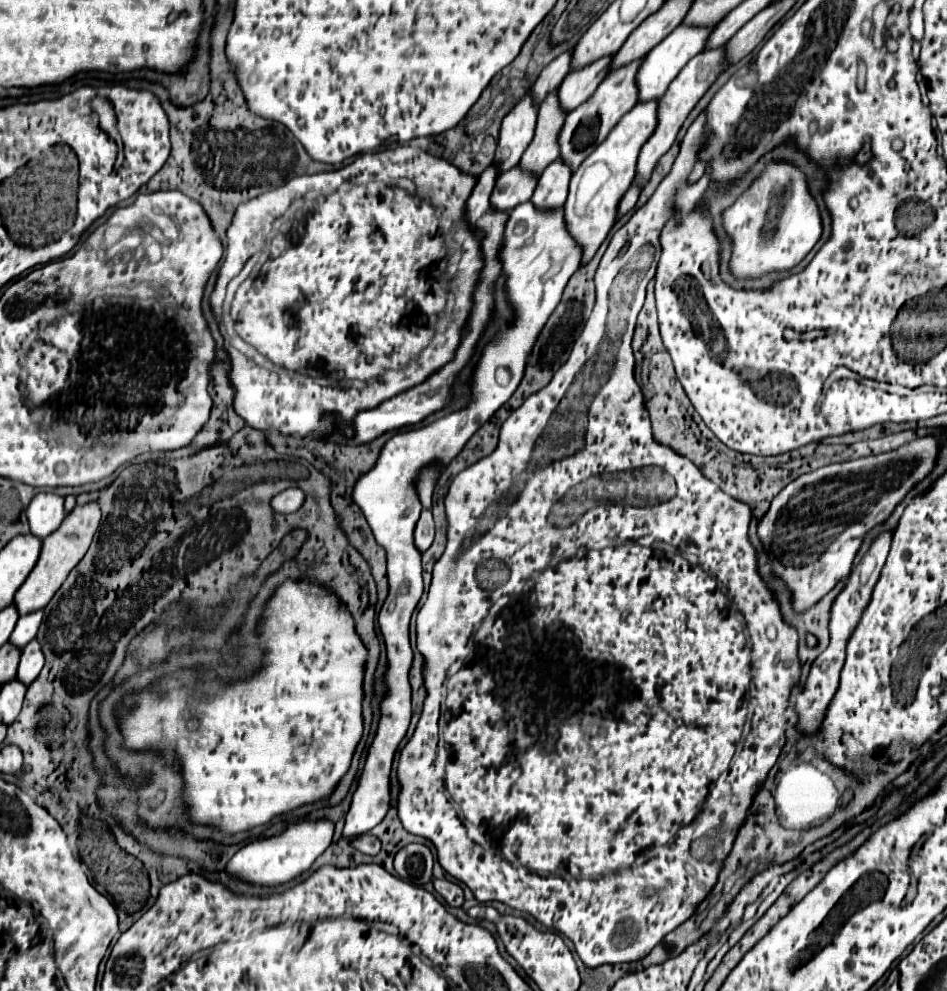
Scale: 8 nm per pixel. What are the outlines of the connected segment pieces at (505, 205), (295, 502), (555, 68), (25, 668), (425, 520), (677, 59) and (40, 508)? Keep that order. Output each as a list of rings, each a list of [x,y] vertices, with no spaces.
[[[515,166],[499,174],[495,190],[491,194],[491,206],[495,210],[513,210],[517,204],[531,200],[531,194],[537,186],[537,176],[533,172]]]
[[[287,488],[279,496],[273,498],[273,506],[301,506],[305,502],[305,494],[299,488]]]
[[[571,50],[559,54],[553,62],[549,62],[541,70],[541,74],[539,74],[537,82],[535,82],[535,88],[533,88],[533,94],[535,94],[535,102],[537,104],[541,104],[541,100],[563,82],[563,78],[569,72],[569,62],[571,62]]]
[[[33,638],[21,652],[23,654],[21,654],[17,678],[29,686],[39,676],[43,664],[45,664],[45,656],[43,656],[43,650],[41,650],[41,644],[37,642],[37,638]]]
[[[423,510],[421,518],[419,518],[417,526],[415,526],[415,546],[417,546],[417,550],[421,554],[433,544],[433,536],[435,536],[435,528],[433,528],[431,510]]]
[[[681,24],[677,26],[663,42],[659,42],[643,60],[643,66],[639,68],[637,74],[637,88],[639,88],[639,102],[647,102],[647,100],[657,100],[659,96],[663,96],[667,92],[667,86],[675,80],[675,76],[681,72],[681,68],[699,52],[703,52],[703,48],[707,46],[707,32],[715,30],[715,26],[707,26],[707,28],[695,28],[695,26],[687,26]]]
[[[39,492],[31,504],[27,506],[27,518],[29,518],[29,528],[31,534],[37,538],[47,538],[47,534],[55,532],[63,518],[65,518],[65,510],[63,510],[63,502],[65,498],[53,492]]]

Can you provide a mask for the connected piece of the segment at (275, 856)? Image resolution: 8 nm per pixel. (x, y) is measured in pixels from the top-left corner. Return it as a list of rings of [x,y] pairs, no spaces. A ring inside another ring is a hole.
[[[327,818],[325,820],[305,820],[305,822],[299,822],[299,824],[291,824],[275,836],[255,840],[255,842],[247,844],[245,848],[241,848],[231,858],[231,862],[227,864],[227,872],[231,876],[237,876],[241,880],[247,880],[247,882],[259,884],[259,886],[285,884],[285,882],[297,878],[299,874],[303,874],[305,870],[311,868],[311,864],[333,842],[333,832],[335,832],[335,824]],[[253,844],[259,844],[259,846],[253,848]]]

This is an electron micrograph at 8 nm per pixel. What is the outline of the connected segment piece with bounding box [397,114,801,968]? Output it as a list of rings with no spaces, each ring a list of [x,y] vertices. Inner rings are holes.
[[[699,114],[699,118],[689,126],[689,130],[687,130],[687,134],[685,134],[685,138],[683,138],[683,142],[681,142],[681,152],[679,152],[679,156],[677,156],[677,160],[675,160],[675,164],[673,164],[673,168],[671,168],[671,172],[667,174],[667,178],[659,184],[659,188],[655,190],[655,194],[649,198],[649,202],[643,206],[643,208],[639,208],[633,216],[631,216],[631,220],[625,224],[625,226],[621,226],[615,234],[613,234],[613,238],[611,238],[611,242],[609,242],[609,248],[607,248],[607,252],[603,254],[603,258],[601,258],[601,264],[599,264],[599,268],[597,268],[597,274],[595,274],[595,286],[597,286],[597,304],[595,304],[595,308],[593,308],[593,312],[591,312],[591,316],[589,316],[589,320],[587,320],[587,324],[585,324],[585,330],[581,332],[581,336],[577,338],[577,342],[575,342],[575,346],[573,346],[573,350],[571,350],[571,356],[569,356],[569,360],[555,372],[555,376],[553,376],[553,380],[543,388],[543,390],[539,390],[539,392],[535,392],[535,394],[531,394],[523,404],[521,404],[521,408],[517,408],[505,422],[503,422],[503,426],[501,426],[501,436],[499,436],[499,444],[497,444],[497,448],[495,448],[495,452],[493,454],[489,454],[487,458],[481,458],[479,462],[475,462],[475,464],[471,464],[469,468],[465,468],[463,472],[459,472],[455,478],[453,478],[453,482],[451,482],[451,488],[449,488],[449,492],[447,492],[447,496],[445,496],[445,512],[447,512],[447,546],[445,546],[445,552],[441,554],[441,558],[435,562],[435,566],[433,566],[433,580],[431,580],[431,588],[429,588],[429,594],[427,594],[427,602],[421,606],[421,610],[419,610],[419,616],[417,616],[417,650],[423,654],[423,674],[425,674],[425,688],[427,688],[427,698],[425,698],[425,704],[423,704],[423,714],[421,714],[421,718],[419,718],[419,724],[417,724],[417,728],[415,728],[415,734],[413,736],[435,736],[435,754],[429,754],[429,752],[425,752],[423,750],[423,746],[417,746],[415,742],[407,742],[405,744],[405,748],[401,750],[401,756],[399,756],[399,766],[397,766],[397,780],[399,780],[399,796],[397,796],[397,814],[399,814],[399,820],[401,820],[401,824],[403,824],[403,828],[409,832],[409,834],[417,834],[417,836],[423,836],[423,838],[427,838],[429,842],[433,842],[435,844],[435,848],[437,848],[437,860],[439,860],[439,864],[441,864],[441,868],[447,872],[447,874],[451,874],[453,878],[457,878],[459,882],[463,882],[465,886],[469,886],[469,890],[473,892],[473,896],[479,900],[479,902],[493,902],[493,900],[497,900],[497,902],[503,902],[503,904],[507,904],[507,906],[511,906],[513,910],[519,910],[519,912],[527,912],[527,914],[531,914],[535,920],[539,920],[543,926],[547,926],[547,928],[551,928],[551,930],[557,930],[557,932],[561,932],[561,934],[565,934],[573,944],[575,944],[575,950],[577,950],[577,954],[579,954],[579,958],[583,960],[583,964],[585,966],[589,966],[589,968],[595,968],[595,966],[603,966],[603,964],[625,964],[625,962],[637,962],[639,958],[645,958],[667,934],[669,934],[669,930],[675,930],[677,926],[681,926],[681,922],[683,920],[687,920],[691,914],[695,914],[695,910],[697,910],[697,906],[699,906],[699,902],[703,900],[703,898],[707,898],[707,894],[713,890],[713,886],[715,886],[715,882],[717,882],[717,878],[719,878],[719,870],[723,868],[723,862],[725,862],[725,858],[727,858],[727,854],[731,852],[731,846],[733,846],[733,842],[735,842],[735,834],[739,832],[739,826],[743,826],[743,818],[747,818],[747,810],[751,808],[751,802],[753,802],[753,796],[755,796],[755,792],[759,792],[759,786],[767,780],[767,774],[769,774],[769,770],[775,766],[775,762],[777,762],[777,758],[781,756],[781,750],[783,750],[783,746],[785,746],[785,742],[787,742],[787,736],[785,736],[785,728],[787,728],[787,720],[789,720],[789,704],[787,704],[787,698],[789,698],[789,692],[797,686],[797,682],[799,682],[799,676],[801,676],[801,662],[799,662],[799,658],[797,658],[797,640],[799,640],[799,636],[797,636],[797,628],[795,626],[791,626],[791,624],[787,624],[785,620],[783,620],[783,616],[781,616],[781,610],[779,610],[779,604],[777,604],[777,600],[773,598],[773,594],[771,594],[771,590],[767,588],[767,584],[761,580],[761,576],[759,576],[759,566],[757,566],[757,552],[755,552],[755,548],[753,548],[753,544],[749,542],[749,522],[751,522],[751,508],[745,504],[745,502],[741,502],[741,500],[735,500],[735,498],[731,498],[731,496],[727,496],[723,490],[719,490],[709,478],[705,478],[703,476],[703,472],[689,460],[689,458],[685,458],[685,456],[679,456],[673,448],[669,448],[669,446],[663,446],[661,442],[657,442],[655,438],[653,438],[653,432],[651,432],[651,420],[649,420],[649,414],[647,414],[647,408],[645,408],[645,400],[643,400],[643,392],[641,392],[641,388],[639,388],[639,384],[637,384],[637,380],[635,380],[635,356],[633,356],[633,350],[631,350],[631,338],[633,338],[633,328],[635,328],[635,320],[637,320],[637,314],[639,314],[639,310],[641,310],[641,306],[643,306],[643,300],[645,300],[645,286],[647,286],[647,282],[655,276],[655,268],[657,268],[657,260],[659,260],[659,232],[663,230],[663,226],[665,226],[665,222],[669,220],[669,216],[673,214],[673,204],[679,204],[681,206],[681,212],[683,214],[687,214],[695,204],[697,204],[697,200],[703,196],[703,192],[707,190],[707,178],[703,176],[697,184],[687,184],[687,174],[691,172],[691,168],[693,168],[693,164],[697,162],[697,156],[699,156],[699,148],[701,148],[701,138],[703,138],[703,130],[705,130],[705,114]],[[611,312],[615,312],[615,314],[623,314],[623,320],[627,320],[625,322],[625,330],[619,334],[619,338],[617,340],[611,340],[611,352],[613,352],[613,360],[611,360],[611,372],[609,372],[609,376],[607,376],[607,382],[605,384],[601,384],[601,388],[597,390],[597,394],[593,396],[593,400],[591,400],[591,404],[589,404],[589,408],[587,408],[587,434],[585,434],[585,446],[583,446],[583,450],[579,450],[579,452],[575,452],[573,456],[567,456],[567,458],[563,458],[563,460],[555,460],[555,462],[551,462],[551,464],[547,464],[545,468],[539,468],[539,460],[535,460],[533,462],[533,454],[535,454],[535,442],[537,442],[537,438],[541,436],[541,432],[543,432],[543,428],[547,426],[547,422],[549,422],[549,418],[551,418],[551,414],[555,412],[555,406],[559,404],[559,400],[563,400],[563,394],[567,394],[567,390],[571,388],[571,384],[575,382],[575,378],[577,378],[577,374],[589,364],[589,362],[593,362],[593,364],[597,364],[597,362],[601,362],[603,360],[603,350],[601,350],[601,344],[603,344],[603,340],[607,338],[607,328],[609,328],[609,314]],[[643,468],[653,468],[653,470],[657,470],[657,472],[663,472],[663,484],[659,482],[657,484],[657,490],[655,492],[645,492],[647,496],[653,496],[653,506],[629,506],[625,500],[621,500],[621,496],[623,496],[623,492],[621,492],[621,484],[627,484],[627,486],[633,486],[633,488],[629,488],[629,496],[633,496],[633,492],[635,492],[635,488],[637,488],[637,480],[633,480],[633,472],[643,472]],[[625,476],[631,476],[631,480],[627,482],[625,480]],[[513,484],[523,484],[523,490],[521,490],[521,494],[519,494],[519,498],[513,502],[513,504],[501,504],[501,508],[499,508],[499,500],[509,500],[509,488],[513,486]],[[585,486],[611,486],[611,494],[609,494],[609,490],[607,490],[607,494],[603,494],[603,496],[599,496],[599,494],[595,494],[597,498],[595,498],[595,504],[593,506],[589,506],[589,510],[587,510],[587,496],[593,496],[593,494],[587,494],[587,488]],[[553,516],[561,516],[559,518],[559,524],[553,524],[551,520],[553,520]],[[635,542],[645,542],[645,544],[649,544],[649,542],[665,542],[665,544],[671,544],[671,546],[645,546],[645,544],[635,544]],[[455,660],[463,660],[463,666],[459,668],[459,672],[457,674],[453,674],[453,678],[449,678],[449,682],[447,682],[447,694],[443,696],[443,680],[445,680],[445,672],[447,672],[447,668],[455,662]],[[751,680],[755,680],[755,690],[751,692],[749,690],[749,684],[753,684]],[[747,714],[751,715],[751,724],[749,724],[749,732],[747,734],[743,734],[743,724],[747,722]],[[459,810],[463,812],[463,816],[467,818],[467,820],[471,820],[473,824],[483,824],[485,828],[489,828],[489,832],[499,832],[499,844],[497,844],[497,848],[501,850],[501,856],[497,856],[497,854],[493,854],[493,852],[487,852],[487,850],[483,850],[479,844],[475,844],[469,836],[467,836],[467,830],[465,830],[465,826],[463,826],[463,822],[461,822],[461,818],[459,818]],[[643,854],[647,854],[647,856],[651,856],[651,858],[647,858],[643,864],[639,864],[639,866],[635,866],[635,860],[639,858],[639,856],[643,856]]]

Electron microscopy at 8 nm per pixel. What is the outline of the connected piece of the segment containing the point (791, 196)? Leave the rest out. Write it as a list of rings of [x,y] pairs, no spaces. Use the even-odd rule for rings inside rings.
[[[771,164],[739,200],[725,210],[723,226],[733,238],[731,272],[735,278],[755,278],[799,264],[821,238],[821,218],[803,174],[791,164]]]

